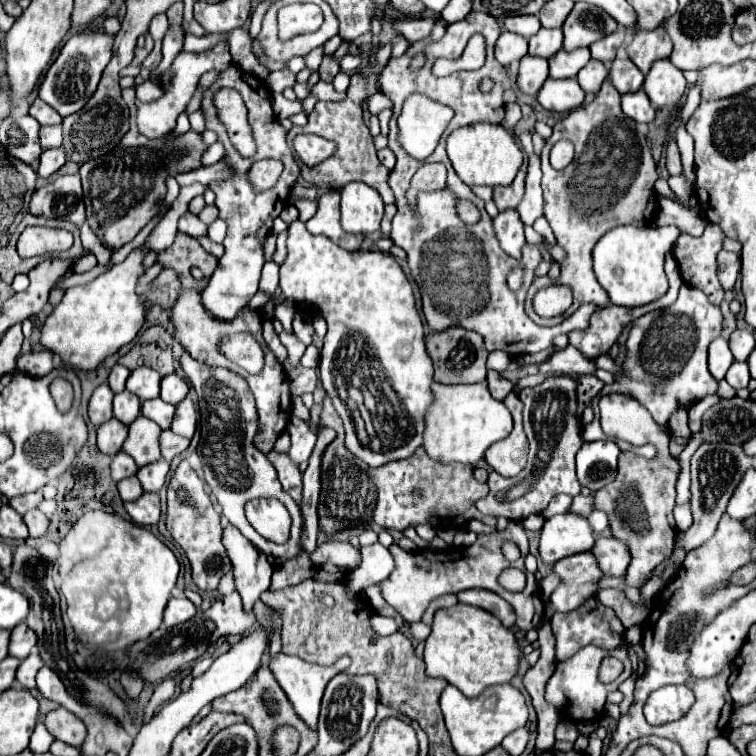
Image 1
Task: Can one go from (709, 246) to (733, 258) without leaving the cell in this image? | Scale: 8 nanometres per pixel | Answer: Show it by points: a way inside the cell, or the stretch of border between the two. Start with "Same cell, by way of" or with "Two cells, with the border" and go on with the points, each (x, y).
Two cells, with the border (724, 248), (718, 254), (717, 257), (717, 277), (718, 282), (721, 282), (721, 287), (724, 292)

